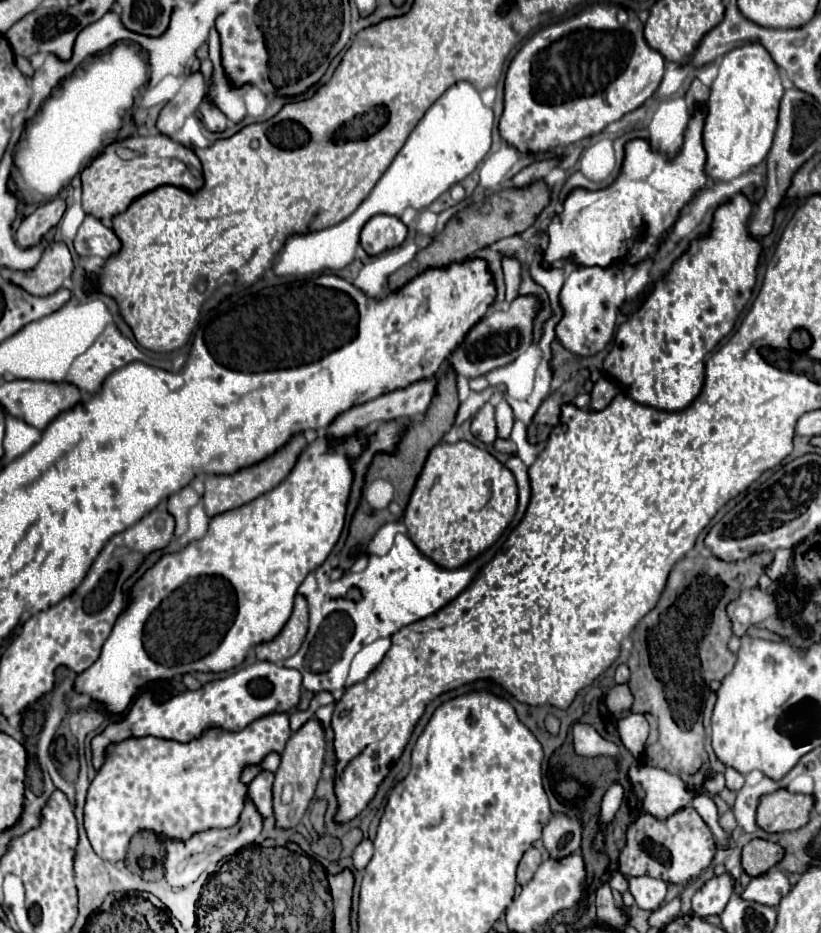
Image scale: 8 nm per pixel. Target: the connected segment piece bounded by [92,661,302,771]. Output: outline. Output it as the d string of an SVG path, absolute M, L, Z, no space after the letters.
M256 661L254 665L238 669L236 673L224 679L202 685L196 691L188 689L184 693L172 695L164 703L156 697L156 691L144 691L134 699L126 717L110 723L102 733L92 739L92 767L98 771L106 761L108 745L126 739L140 739L152 735L158 739L188 743L192 739L202 737L202 731L210 727L242 731L256 719L266 717L270 713L290 713L300 701L300 687L302 675L296 669L280 667L268 661Z

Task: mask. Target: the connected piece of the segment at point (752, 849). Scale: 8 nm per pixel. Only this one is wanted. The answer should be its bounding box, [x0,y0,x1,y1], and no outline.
[742,839,784,877]

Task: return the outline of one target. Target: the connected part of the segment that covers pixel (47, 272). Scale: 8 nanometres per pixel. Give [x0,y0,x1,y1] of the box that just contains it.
[12,241,74,297]

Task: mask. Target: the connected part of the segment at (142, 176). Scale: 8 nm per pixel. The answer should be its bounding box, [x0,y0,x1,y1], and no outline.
[82,135,202,225]

